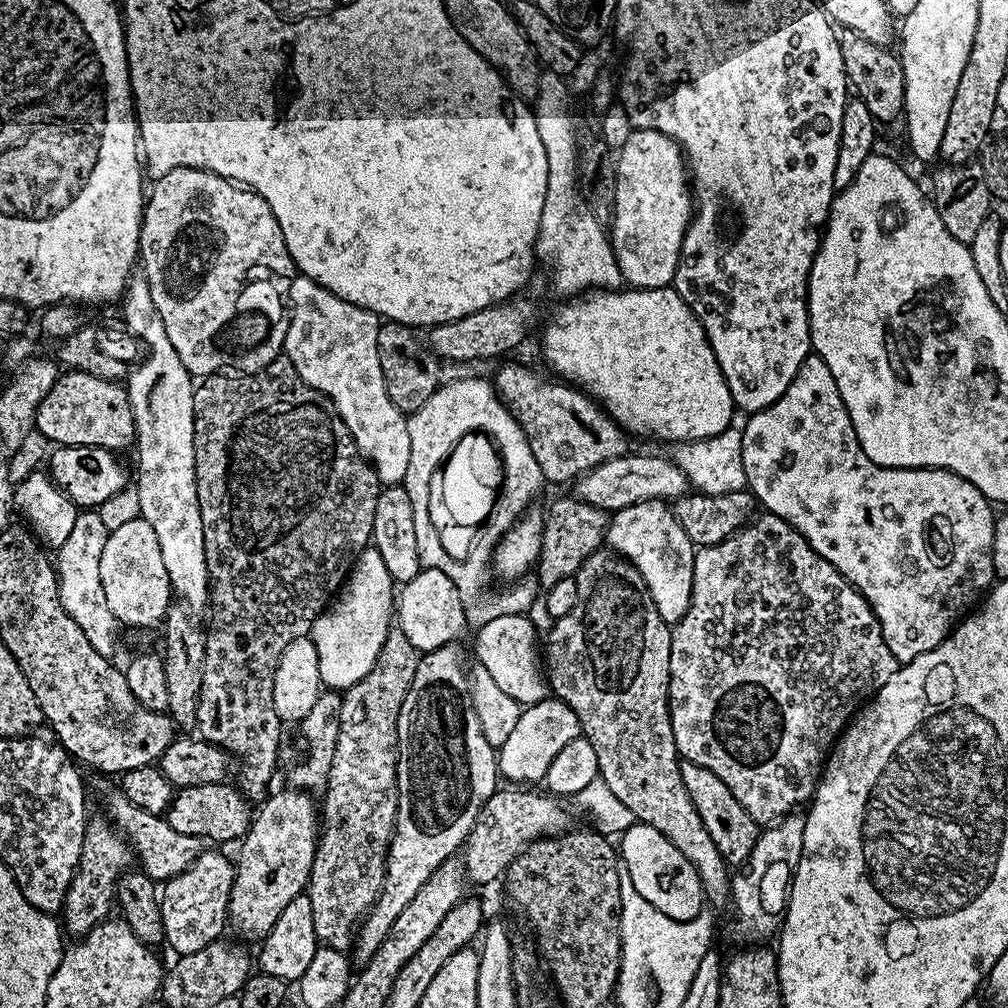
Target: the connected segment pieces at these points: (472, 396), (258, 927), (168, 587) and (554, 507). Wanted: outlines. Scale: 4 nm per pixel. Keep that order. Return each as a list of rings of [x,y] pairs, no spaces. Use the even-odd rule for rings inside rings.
[[[475,374],[466,375],[460,379],[452,378],[448,384],[441,383],[440,389],[434,394],[430,394],[430,402],[426,402],[426,406],[422,406],[422,410],[411,413],[407,417],[408,429],[410,430],[410,466],[406,466],[406,478],[404,479],[403,488],[406,494],[410,494],[410,506],[414,506],[414,534],[418,538],[418,542],[422,546],[432,547],[432,556],[435,567],[447,569],[450,560],[446,554],[446,550],[438,544],[437,531],[433,527],[433,519],[427,512],[428,488],[433,485],[437,475],[445,467],[448,455],[454,450],[455,444],[462,439],[462,434],[468,431],[468,428],[488,428],[488,432],[492,432],[492,440],[500,440],[498,448],[504,448],[504,456],[506,458],[506,487],[504,487],[504,500],[500,500],[498,510],[496,510],[496,518],[494,524],[498,526],[498,530],[504,528],[509,531],[513,522],[518,519],[525,510],[533,503],[532,500],[540,492],[540,487],[545,487],[546,481],[542,470],[538,470],[538,461],[534,459],[534,450],[530,450],[530,442],[526,442],[526,434],[522,430],[522,426],[508,412],[508,407],[503,404],[491,379],[483,380]]]
[[[291,786],[275,792],[259,805],[248,833],[239,841],[240,861],[234,864],[236,878],[228,903],[231,927],[256,941],[268,935],[278,914],[307,889],[318,843],[317,801]]]
[[[143,518],[135,519],[113,527],[108,533],[108,541],[102,550],[102,590],[106,590],[106,606],[116,621],[132,628],[146,628],[163,621],[173,603],[174,593],[154,526]]]
[[[575,494],[560,496],[552,505],[547,505],[542,534],[542,550],[534,569],[535,579],[541,589],[548,589],[562,578],[575,576],[577,570],[605,543],[609,513],[595,508],[588,501],[580,500]]]

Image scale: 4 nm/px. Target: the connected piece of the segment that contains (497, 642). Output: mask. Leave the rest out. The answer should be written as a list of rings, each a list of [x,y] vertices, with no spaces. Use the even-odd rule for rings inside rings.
[[[525,613],[492,618],[477,629],[476,636],[477,663],[488,670],[494,682],[522,706],[542,701],[550,692],[541,673],[540,676],[538,674],[538,640],[536,628],[529,618]]]

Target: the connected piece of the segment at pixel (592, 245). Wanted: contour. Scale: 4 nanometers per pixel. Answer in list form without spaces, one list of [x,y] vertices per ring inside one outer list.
[[[543,71],[533,107],[538,136],[546,151],[548,172],[536,255],[552,258],[554,288],[558,295],[564,296],[560,298],[571,298],[583,291],[616,290],[623,285],[623,276],[607,229],[586,206],[582,206],[576,171],[578,140],[572,126],[566,84],[567,81],[556,72]]]

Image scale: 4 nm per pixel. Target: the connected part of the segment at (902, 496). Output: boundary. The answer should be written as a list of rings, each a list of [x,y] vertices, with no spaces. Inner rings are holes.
[[[810,354],[802,362],[798,374],[786,386],[786,394],[778,398],[761,412],[751,413],[742,424],[742,464],[745,466],[747,487],[753,497],[765,504],[771,515],[782,518],[796,532],[806,538],[806,542],[826,562],[837,568],[853,588],[859,590],[872,606],[872,613],[880,620],[880,628],[884,632],[886,646],[890,646],[890,654],[894,654],[897,662],[907,662],[918,658],[918,654],[934,650],[951,633],[962,617],[993,587],[991,550],[994,542],[995,519],[993,505],[966,478],[949,472],[946,468],[879,468],[862,450],[858,442],[858,434],[850,422],[850,414],[842,402],[842,394],[836,385],[834,374],[830,374],[830,366],[815,354]]]

